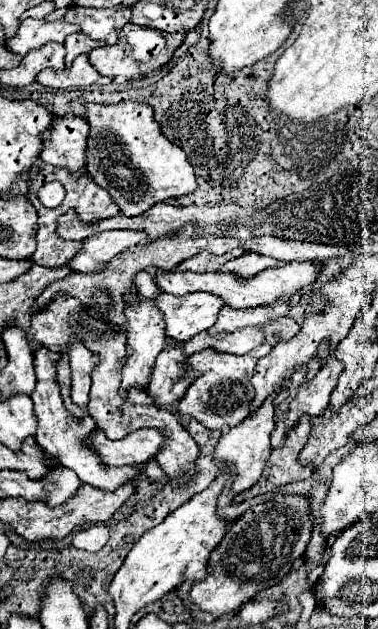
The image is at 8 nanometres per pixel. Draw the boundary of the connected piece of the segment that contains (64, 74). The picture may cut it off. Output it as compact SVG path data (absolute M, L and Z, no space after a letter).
M79 55L71 67L63 69L63 71L53 71L53 69L45 69L37 75L37 81L45 87L57 89L57 91L67 91L67 89L79 89L79 87L87 87L91 83L95 83L99 79L99 73L93 69L93 65L89 63L87 55Z

